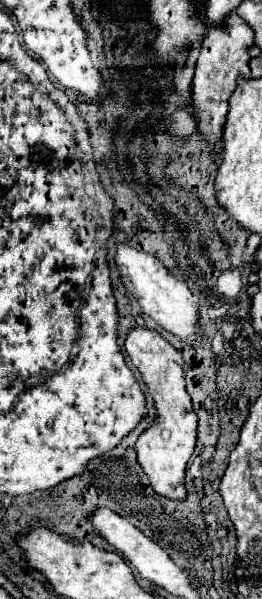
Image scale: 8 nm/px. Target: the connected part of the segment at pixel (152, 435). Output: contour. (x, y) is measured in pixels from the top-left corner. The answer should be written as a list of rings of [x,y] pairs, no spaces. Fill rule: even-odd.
[[[135,326],[127,332],[125,350],[131,362],[143,376],[143,382],[149,388],[149,394],[155,402],[157,418],[153,424],[137,438],[137,462],[149,476],[151,488],[155,492],[183,500],[185,498],[185,468],[195,448],[197,438],[197,416],[191,408],[191,398],[185,390],[185,360],[177,348],[173,348],[159,332]]]

